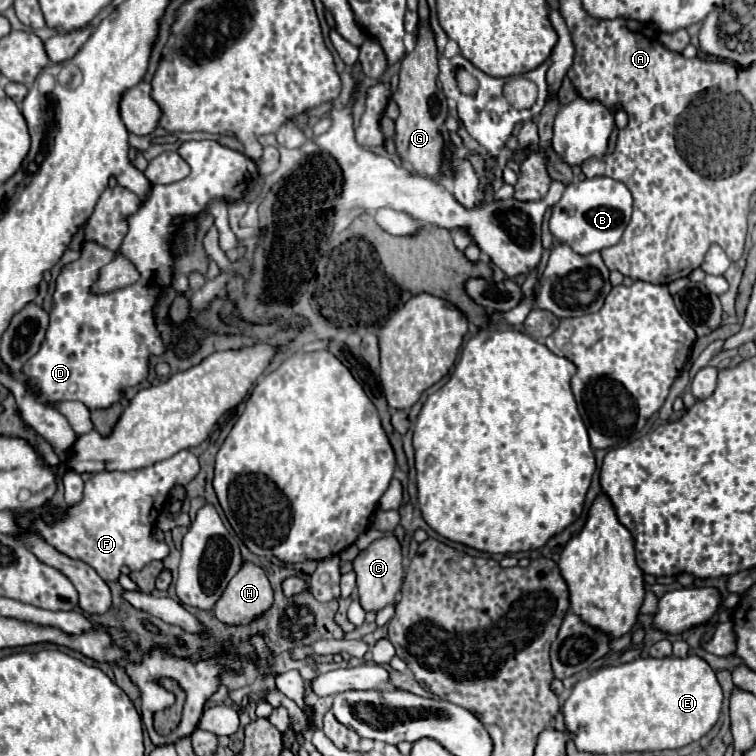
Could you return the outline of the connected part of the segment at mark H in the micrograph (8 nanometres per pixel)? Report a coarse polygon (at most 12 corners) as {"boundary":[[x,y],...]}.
{"boundary":[[244,561],[214,613],[248,623],[272,603],[262,567]]}

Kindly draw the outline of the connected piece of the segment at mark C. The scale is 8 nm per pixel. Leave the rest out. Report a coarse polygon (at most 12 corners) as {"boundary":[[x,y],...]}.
{"boundary":[[394,535],[354,559],[364,611],[394,603],[404,571]]}

